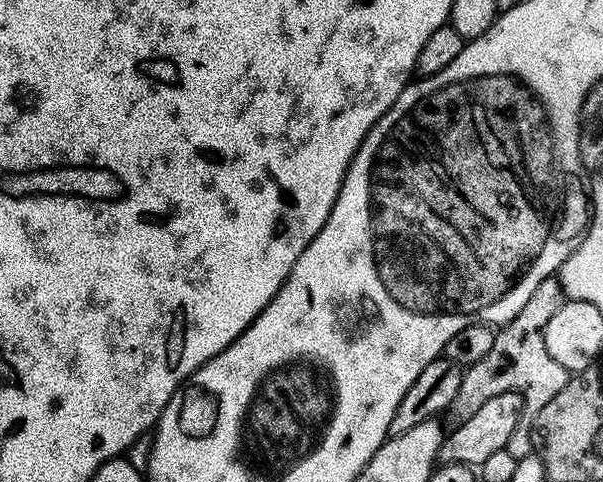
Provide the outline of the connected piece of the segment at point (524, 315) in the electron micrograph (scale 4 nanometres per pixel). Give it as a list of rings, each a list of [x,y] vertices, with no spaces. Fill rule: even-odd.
[[[551,276],[539,282],[539,287],[535,288],[523,308],[494,335],[491,350],[483,360],[477,361],[462,373],[460,390],[447,411],[445,422],[448,427],[471,420],[476,409],[491,396],[515,391],[522,398],[552,398],[566,386],[569,372],[550,356],[545,342],[547,321],[551,320],[564,300],[564,291],[558,277]]]

